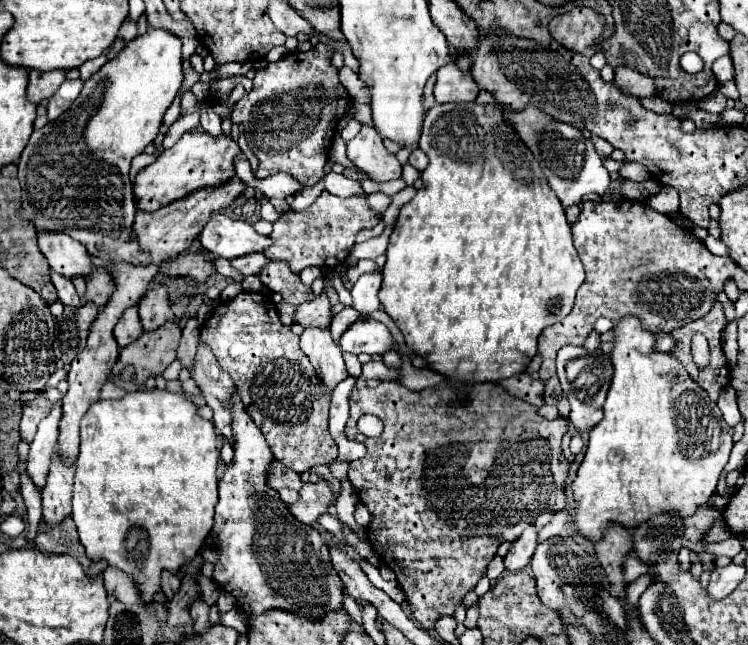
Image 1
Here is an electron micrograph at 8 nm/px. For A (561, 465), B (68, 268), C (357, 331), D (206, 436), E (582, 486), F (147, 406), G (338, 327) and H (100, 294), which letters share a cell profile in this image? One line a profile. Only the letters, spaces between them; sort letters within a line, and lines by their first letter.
A
B
C
D F
E
G
H

